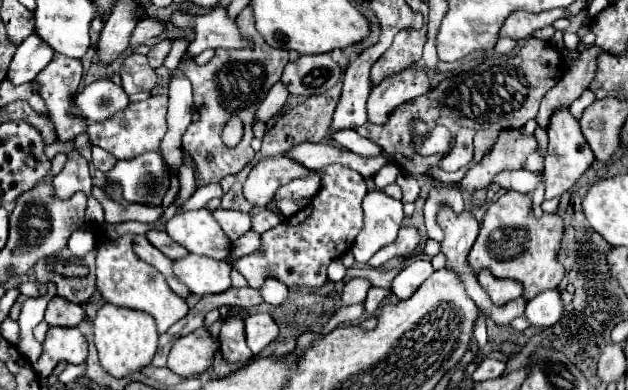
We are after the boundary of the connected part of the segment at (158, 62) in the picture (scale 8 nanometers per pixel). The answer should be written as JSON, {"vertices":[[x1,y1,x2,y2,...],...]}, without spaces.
{"vertices":[[160,41,160,43,156,43,153,45,148,51,148,63,150,63,150,67,162,67,162,63,164,63,164,59,168,57,168,53,170,53,170,41]]}

